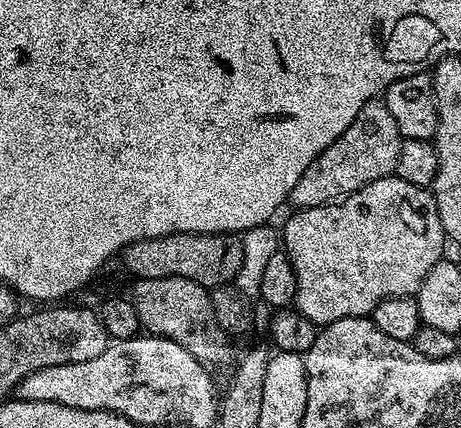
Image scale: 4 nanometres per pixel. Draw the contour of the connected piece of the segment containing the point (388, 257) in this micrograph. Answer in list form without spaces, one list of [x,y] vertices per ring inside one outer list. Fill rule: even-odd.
[[[386,176],[380,180],[369,182],[361,190],[353,193],[352,196],[345,196],[341,200],[336,200],[333,204],[322,204],[316,208],[300,208],[292,211],[292,213],[292,216],[287,220],[287,225],[283,228],[281,248],[282,251],[286,252],[289,262],[293,266],[293,274],[297,274],[294,307],[305,318],[312,320],[316,326],[332,324],[341,318],[349,318],[350,316],[370,317],[372,310],[377,306],[377,302],[381,302],[385,298],[393,296],[414,297],[421,286],[421,282],[425,282],[425,274],[429,274],[429,270],[433,270],[435,263],[444,259],[445,256],[445,252],[443,252],[445,237],[441,226],[441,218],[437,214],[434,195],[426,188],[418,188],[409,182],[405,182],[400,176]]]

